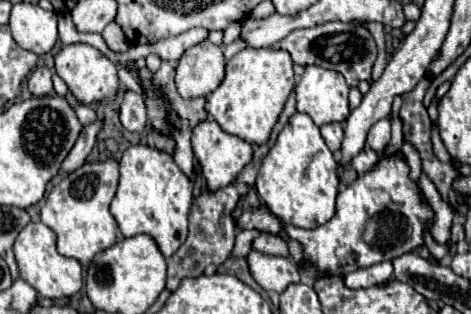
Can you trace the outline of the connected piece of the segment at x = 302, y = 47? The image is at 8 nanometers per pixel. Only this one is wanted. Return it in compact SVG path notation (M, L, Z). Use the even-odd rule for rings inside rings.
M330 21L308 29L296 29L282 41L274 43L272 47L288 51L292 61L298 65L320 65L324 69L342 73L348 87L358 87L360 81L372 83L372 67L378 57L378 47L374 37L364 27L342 21Z

